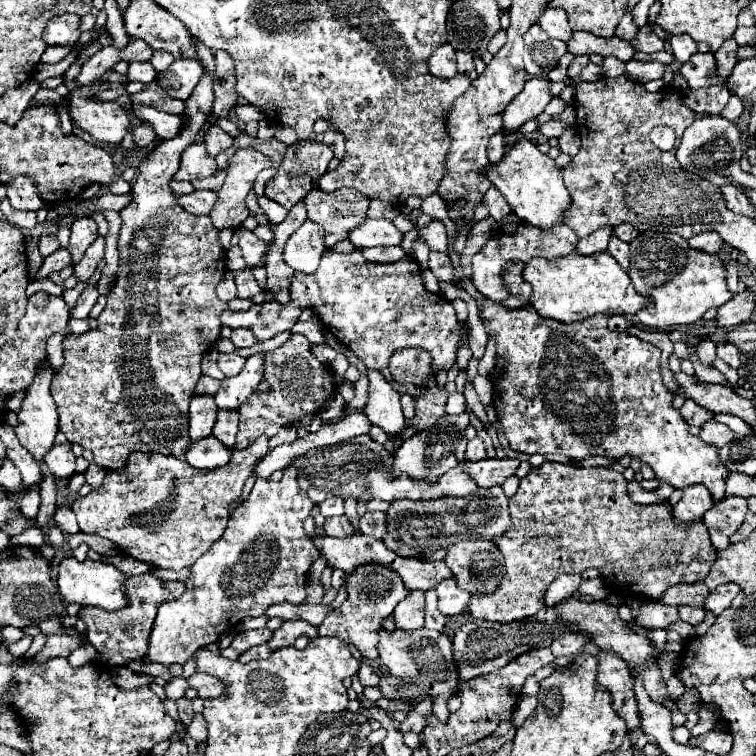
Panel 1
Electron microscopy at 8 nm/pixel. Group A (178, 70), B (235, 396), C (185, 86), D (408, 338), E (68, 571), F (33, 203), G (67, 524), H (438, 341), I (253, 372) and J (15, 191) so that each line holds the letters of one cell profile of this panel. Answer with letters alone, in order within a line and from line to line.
A C
B I
D H
E
F J
G

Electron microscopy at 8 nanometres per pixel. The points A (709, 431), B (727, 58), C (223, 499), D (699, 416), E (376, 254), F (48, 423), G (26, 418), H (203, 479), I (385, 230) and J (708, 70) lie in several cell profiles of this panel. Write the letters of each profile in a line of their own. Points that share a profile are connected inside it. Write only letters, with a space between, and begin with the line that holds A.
A
B
C H
D
E
F G
I
J

